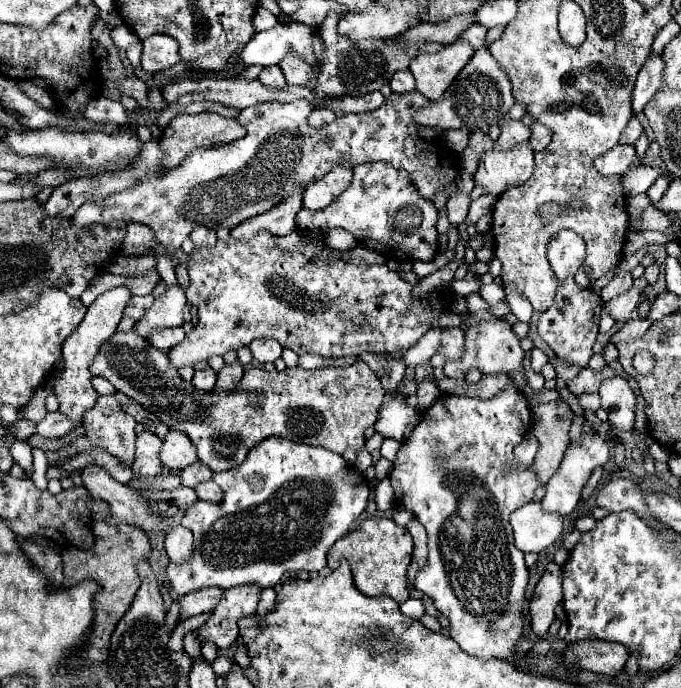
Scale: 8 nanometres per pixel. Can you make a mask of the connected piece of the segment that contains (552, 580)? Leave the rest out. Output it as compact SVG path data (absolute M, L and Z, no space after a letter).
M548 563L530 601L532 631L538 637L546 635L550 623L554 621L554 609L558 603L562 603L562 567Z

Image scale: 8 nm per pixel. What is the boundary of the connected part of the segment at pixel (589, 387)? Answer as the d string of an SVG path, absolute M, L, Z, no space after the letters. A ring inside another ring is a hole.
M584 369L584 371L578 373L576 379L572 379L572 383L568 383L568 389L570 389L576 397L580 397L580 395L584 395L584 393L596 393L598 387L600 387L600 383L602 383L602 379L604 379L602 375L594 373L594 371L590 371L590 369Z

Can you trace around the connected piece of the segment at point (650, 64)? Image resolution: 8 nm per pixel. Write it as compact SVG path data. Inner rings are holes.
M662 57L646 59L644 67L638 73L634 91L632 91L632 111L634 113L640 113L644 109L644 105L652 99L652 95L658 91L660 79L662 79L662 69L664 69Z

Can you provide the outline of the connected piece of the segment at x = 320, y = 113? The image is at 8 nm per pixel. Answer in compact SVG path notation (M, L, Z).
M314 109L310 115L308 115L308 125L318 129L320 125L326 125L326 123L332 123L336 119L334 111L332 109Z

